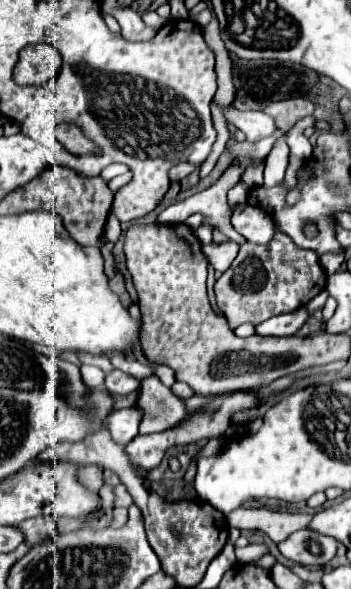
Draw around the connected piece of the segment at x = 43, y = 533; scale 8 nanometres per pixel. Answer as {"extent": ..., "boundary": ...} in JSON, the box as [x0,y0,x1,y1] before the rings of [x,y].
{"extent":[17,517,61,545],"boundary":[[[39,517],[39,519],[29,519],[29,521],[23,521],[17,525],[23,533],[25,533],[25,541],[29,541],[31,545],[37,545],[41,543],[47,535],[51,539],[57,539],[61,533],[57,531],[55,523],[53,523],[53,517]]]}

